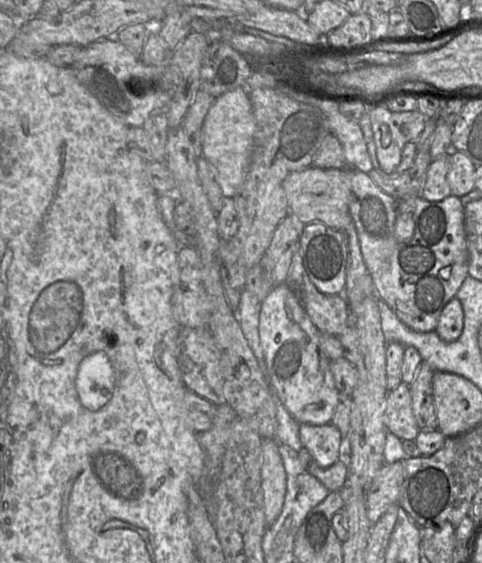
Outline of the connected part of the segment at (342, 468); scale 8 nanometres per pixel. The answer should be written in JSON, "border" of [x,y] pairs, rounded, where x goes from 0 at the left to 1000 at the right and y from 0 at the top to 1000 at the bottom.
{"border":[[[635,796],[618,801],[618,813],[631,833],[662,853],[683,872],[705,872],[722,847],[718,815],[703,815],[680,831],[666,831]]]}

